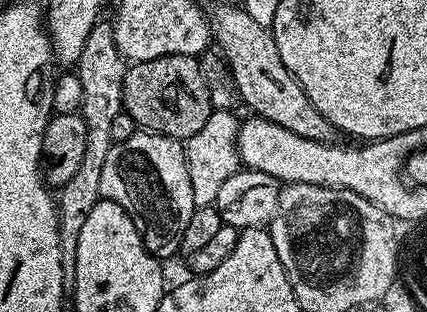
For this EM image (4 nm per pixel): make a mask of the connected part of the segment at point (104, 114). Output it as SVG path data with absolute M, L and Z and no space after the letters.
M102 19L96 23L94 29L90 29L90 37L86 37L82 57L75 66L82 81L82 105L78 113L86 121L86 153L82 153L82 165L78 165L78 173L74 173L74 177L70 177L70 181L66 181L66 185L58 191L60 248L64 277L68 281L76 278L78 233L82 233L82 224L86 222L86 217L90 217L90 209L94 209L94 205L101 199L102 165L106 161L106 153L110 153L113 145L110 125L114 117L118 117L118 113L123 110L122 85L127 68L127 62L114 41L113 24Z

